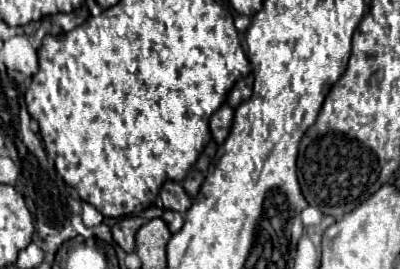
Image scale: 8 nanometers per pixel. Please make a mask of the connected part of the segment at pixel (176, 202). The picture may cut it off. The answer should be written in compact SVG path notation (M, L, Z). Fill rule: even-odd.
M175 181L163 183L159 197L163 199L163 207L165 207L165 209L171 209L171 211L185 213L185 211L191 207L189 195L187 195L185 189L183 189L179 183L175 183Z

